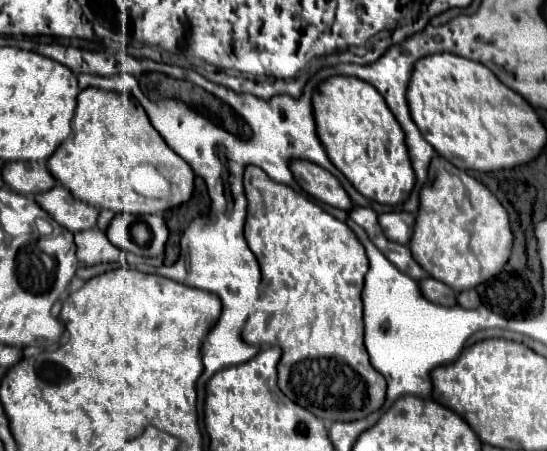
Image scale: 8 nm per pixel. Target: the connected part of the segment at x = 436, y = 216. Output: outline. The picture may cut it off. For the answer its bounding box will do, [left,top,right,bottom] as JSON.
[410,156,514,292]

